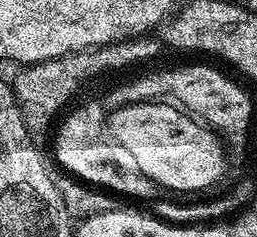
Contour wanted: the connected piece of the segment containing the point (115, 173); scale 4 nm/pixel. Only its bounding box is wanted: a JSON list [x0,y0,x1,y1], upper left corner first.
[52,99,162,200]

